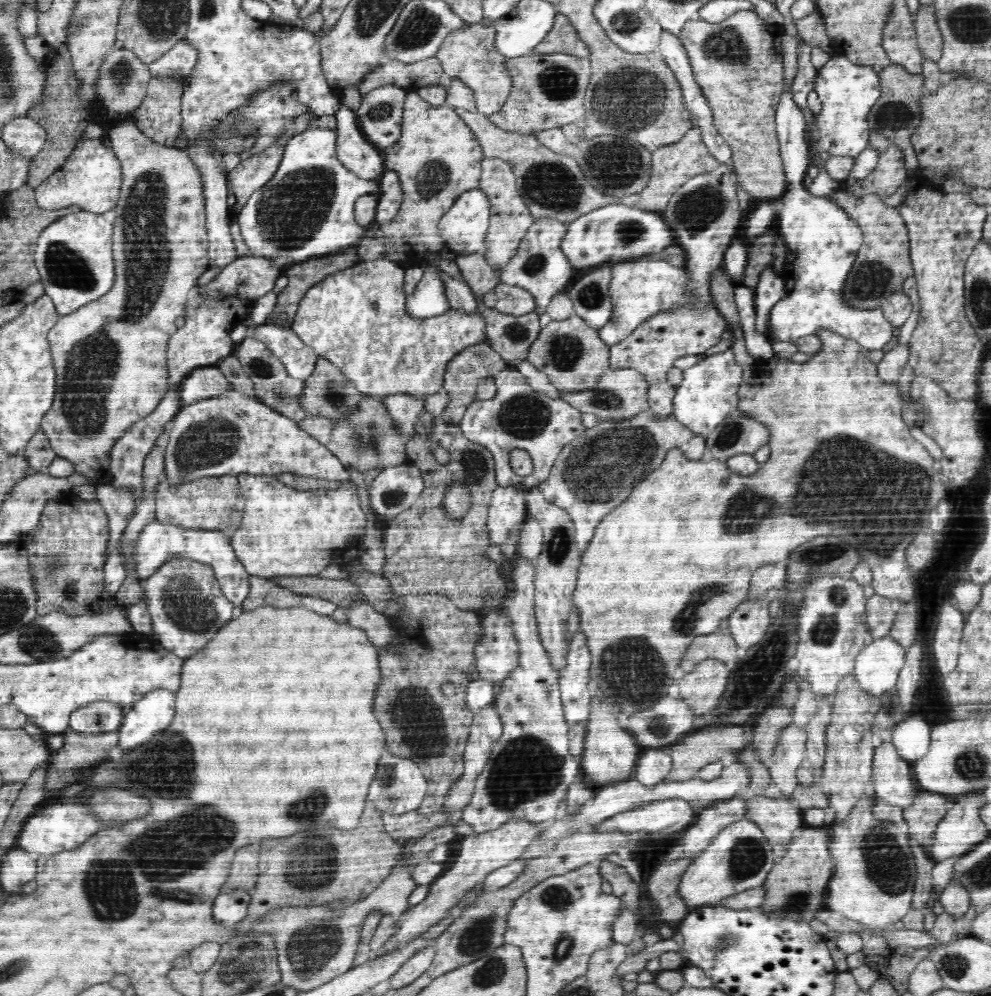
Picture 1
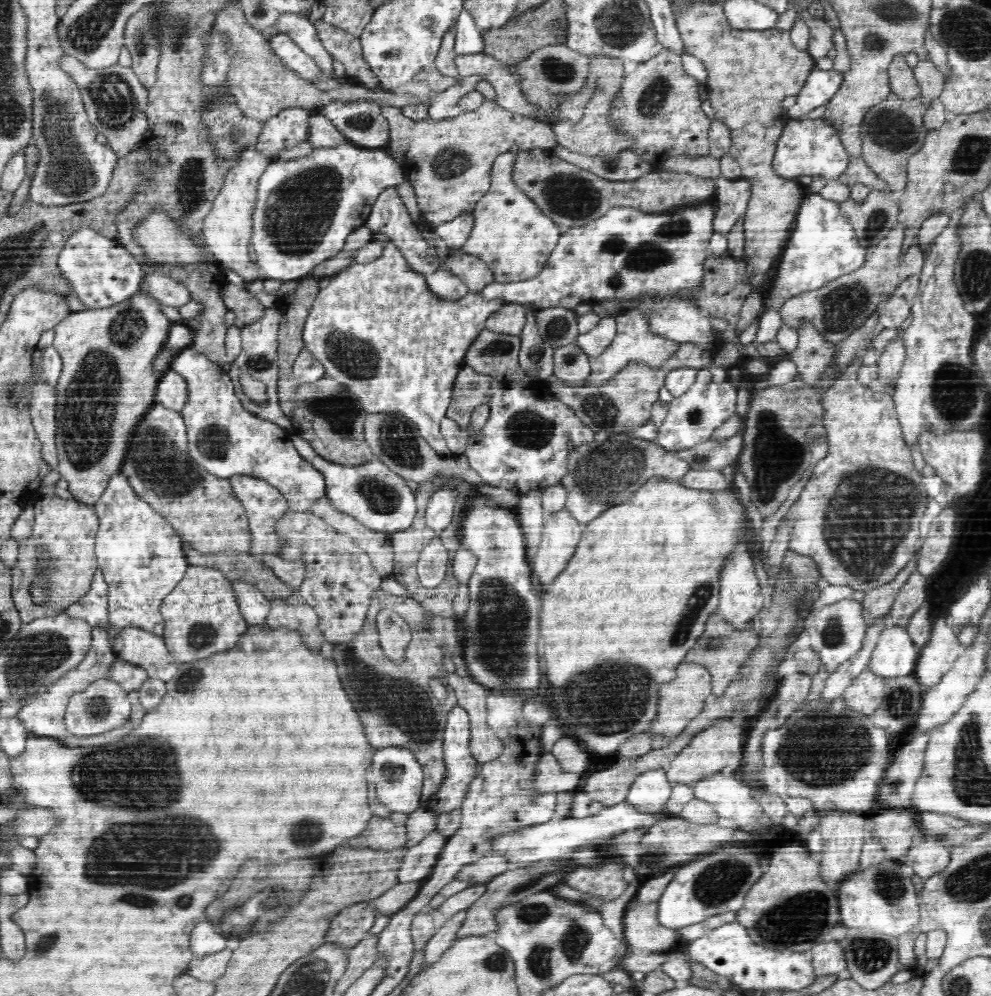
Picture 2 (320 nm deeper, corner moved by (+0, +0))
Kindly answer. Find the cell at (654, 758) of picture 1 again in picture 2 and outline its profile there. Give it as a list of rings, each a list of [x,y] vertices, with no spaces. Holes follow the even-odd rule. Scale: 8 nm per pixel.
[[[664,769],[646,770],[631,784],[625,802],[640,811],[665,811],[672,786]]]

